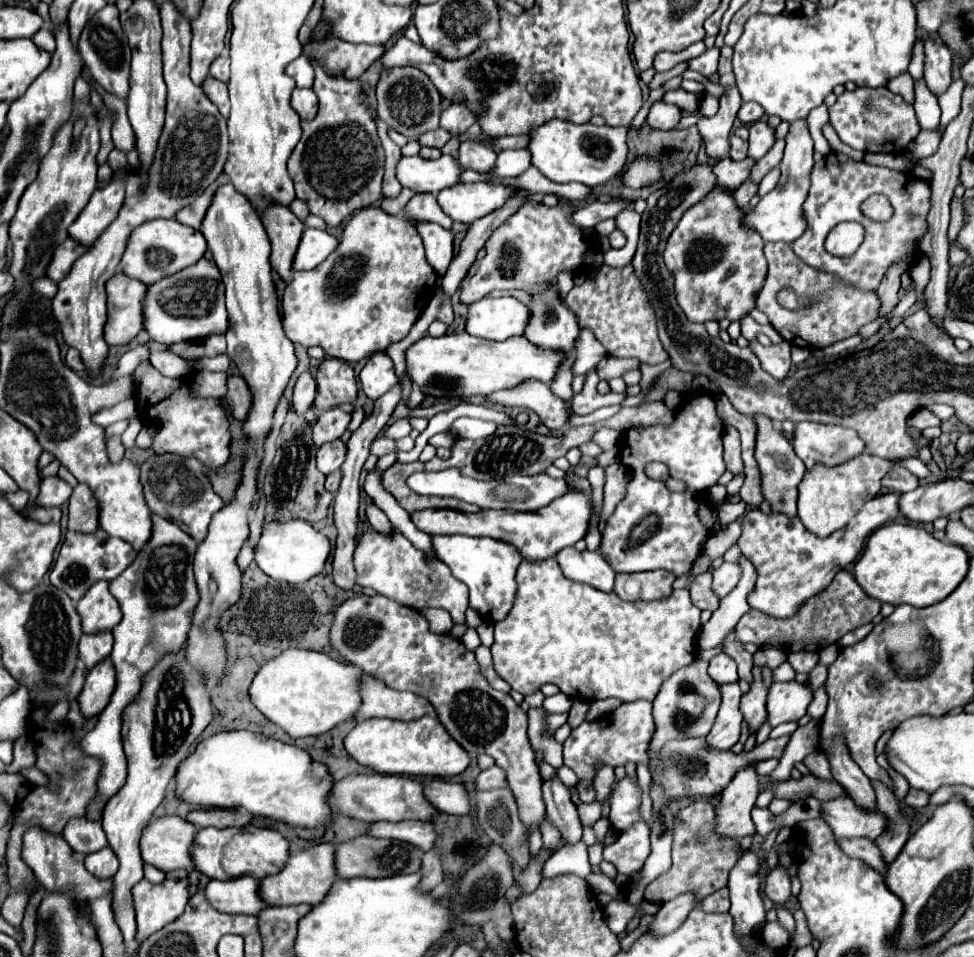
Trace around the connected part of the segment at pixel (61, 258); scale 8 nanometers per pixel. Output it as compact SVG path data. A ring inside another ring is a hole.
M66 239L62 245L56 247L54 251L54 257L48 265L48 271L46 275L54 281L54 283L60 283L66 273L70 273L70 267L74 265L74 259L78 259L78 255L84 255L88 251L88 247L84 247L82 243L78 243L76 239Z

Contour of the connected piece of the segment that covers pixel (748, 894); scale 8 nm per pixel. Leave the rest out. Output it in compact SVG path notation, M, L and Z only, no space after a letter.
M746 851L730 871L730 915L734 917L736 929L742 931L742 935L750 935L758 923L766 921L766 909L760 895L760 873L762 859L750 851Z

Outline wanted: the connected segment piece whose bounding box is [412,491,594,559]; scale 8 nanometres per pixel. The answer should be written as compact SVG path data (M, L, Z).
M568 491L562 499L554 499L554 503L542 507L536 513L520 513L520 511L478 511L478 513L460 513L452 509L424 509L412 513L414 525L428 535L470 535L470 537L494 537L506 543L512 543L524 559L548 559L556 555L560 549L576 545L588 533L590 519L594 515L592 495L584 491Z

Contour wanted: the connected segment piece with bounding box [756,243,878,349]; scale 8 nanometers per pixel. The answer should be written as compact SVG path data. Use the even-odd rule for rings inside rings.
M766 243L764 257L768 261L768 279L764 289L758 295L756 307L768 315L772 327L788 341L790 345L798 345L804 349L824 349L836 341L848 339L858 333L862 325L878 317L878 293L876 291L858 291L848 283L842 283L830 273L814 271L814 267L802 263L792 251L788 243ZM790 287L796 295L802 297L806 309L788 311L780 307L776 295L780 289Z

